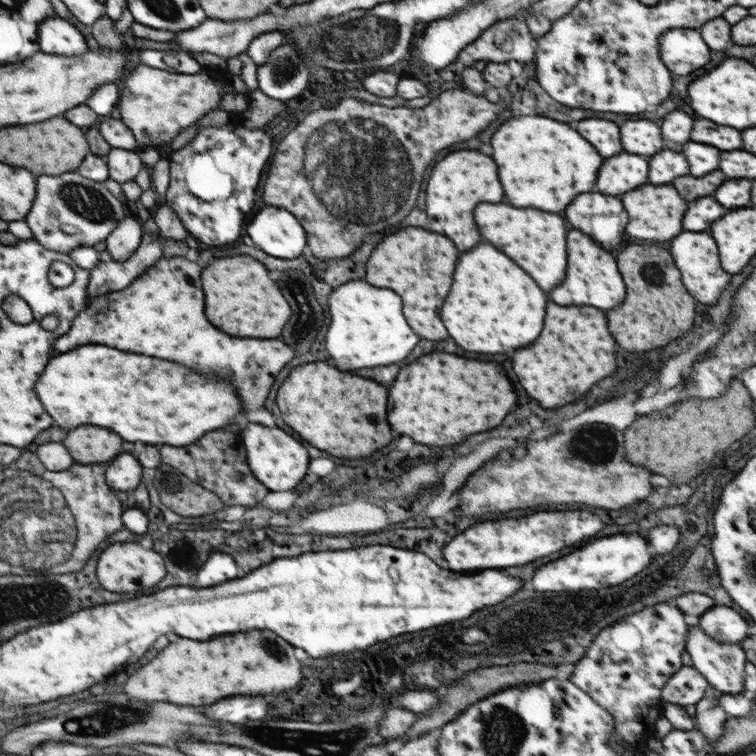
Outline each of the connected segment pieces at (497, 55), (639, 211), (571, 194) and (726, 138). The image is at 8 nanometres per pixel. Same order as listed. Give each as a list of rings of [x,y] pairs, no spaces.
[[[502,19],[489,27],[459,52],[457,60],[464,68],[472,67],[478,60],[527,63],[535,58],[535,39],[524,19]]]
[[[640,186],[638,190],[626,192],[622,196],[622,202],[630,214],[630,222],[626,226],[626,234],[640,238],[640,240],[658,240],[666,242],[672,240],[682,232],[682,218],[686,212],[686,202],[678,196],[678,192],[672,186]]]
[[[520,116],[504,122],[492,136],[492,158],[498,164],[506,198],[518,208],[562,212],[578,194],[592,192],[602,156],[568,124],[544,116]]]
[[[696,120],[694,130],[692,130],[692,140],[716,146],[720,150],[736,150],[742,148],[742,138],[740,132],[730,128],[730,126],[718,126],[714,122]]]

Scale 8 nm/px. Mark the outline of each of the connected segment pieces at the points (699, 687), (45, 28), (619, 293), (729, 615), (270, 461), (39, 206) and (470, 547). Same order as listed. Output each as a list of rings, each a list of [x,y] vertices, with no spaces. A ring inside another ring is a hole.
[[[683,666],[663,686],[661,700],[685,707],[702,700],[709,687],[709,682],[696,668]]]
[[[57,14],[42,21],[42,52],[80,56],[88,50],[86,38],[70,21]]]
[[[572,230],[568,232],[568,270],[560,286],[550,292],[550,300],[560,306],[596,306],[600,310],[614,308],[624,302],[624,280],[616,268],[616,260],[610,252],[602,250],[586,234]]]
[[[714,606],[699,616],[699,626],[718,642],[740,644],[748,636],[748,622],[728,606]]]
[[[248,424],[242,432],[246,452],[248,452],[248,466],[254,472],[254,476],[272,492],[278,490],[292,490],[308,472],[308,462],[310,456],[306,448],[282,432],[280,428],[266,428],[262,424]]]
[[[70,172],[62,176],[38,175],[38,202],[33,202],[30,218],[24,218],[33,238],[41,246],[68,255],[79,247],[94,247],[106,240],[124,220],[124,208],[106,185],[94,182],[85,175]]]
[[[586,510],[574,512],[538,512],[534,516],[524,516],[518,520],[496,520],[482,522],[474,528],[458,534],[450,544],[444,546],[444,560],[450,564],[450,570],[484,570],[484,568],[510,568],[524,566],[538,558],[544,558],[554,552],[560,552],[576,542],[594,536],[604,528],[604,522]]]

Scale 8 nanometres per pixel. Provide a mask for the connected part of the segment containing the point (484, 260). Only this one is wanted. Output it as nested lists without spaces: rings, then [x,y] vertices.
[[[490,244],[464,252],[454,272],[452,290],[440,312],[450,336],[468,352],[500,354],[532,344],[544,328],[546,296],[538,284],[506,254]]]

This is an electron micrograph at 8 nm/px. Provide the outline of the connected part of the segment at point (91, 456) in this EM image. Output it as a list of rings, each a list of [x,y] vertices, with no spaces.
[[[78,426],[78,430],[68,432],[64,446],[76,462],[98,464],[122,452],[122,438],[98,426]]]

